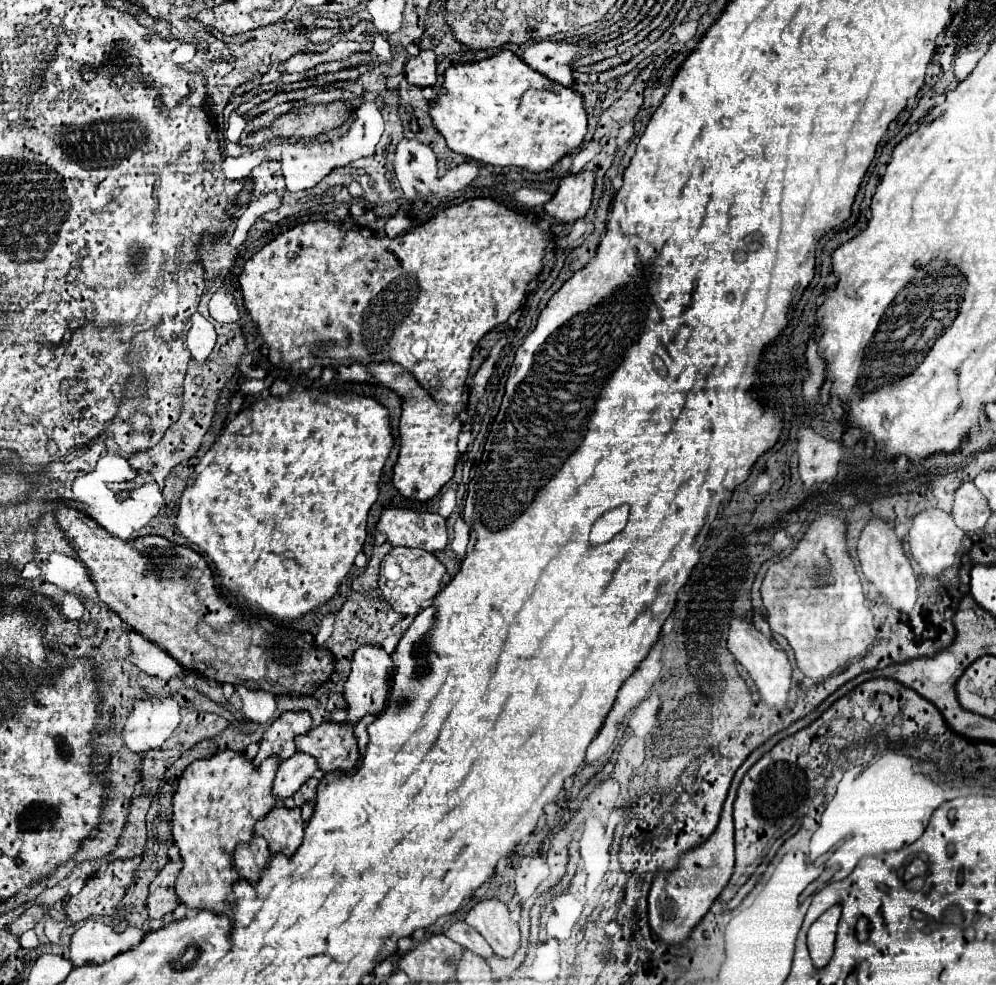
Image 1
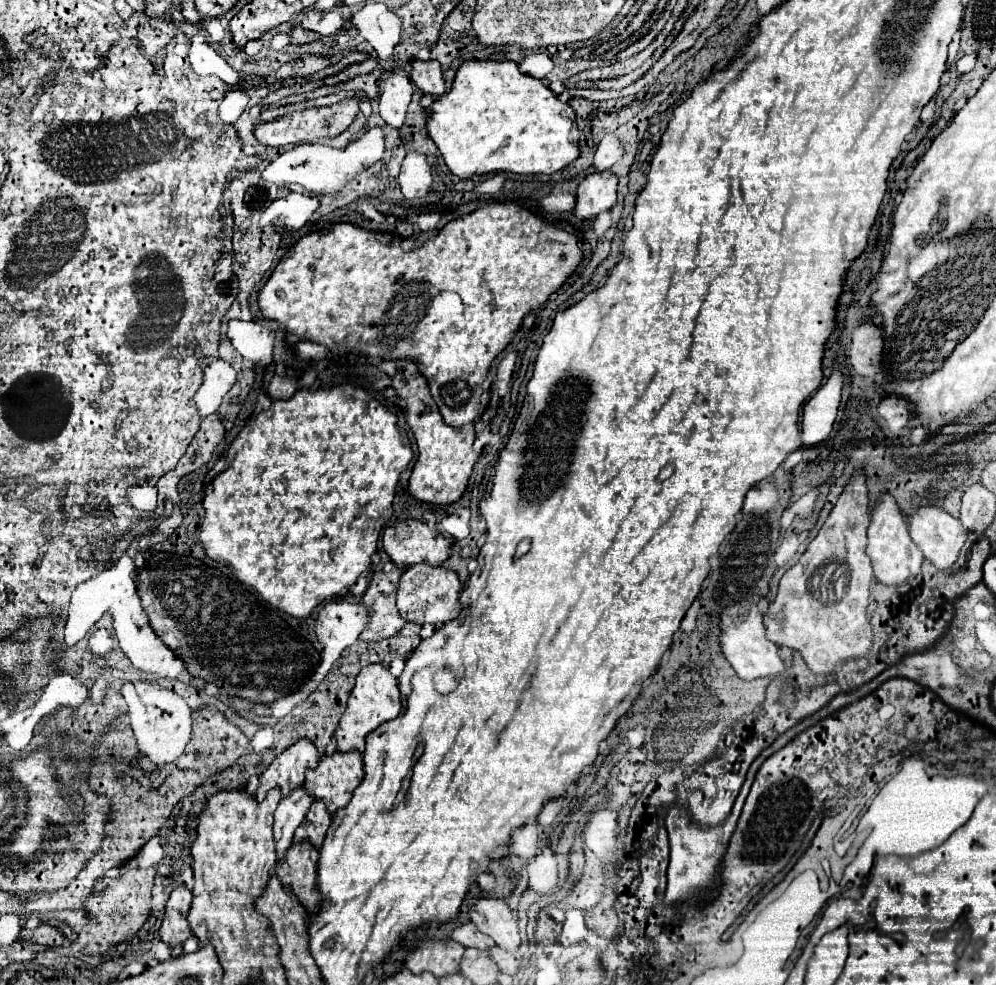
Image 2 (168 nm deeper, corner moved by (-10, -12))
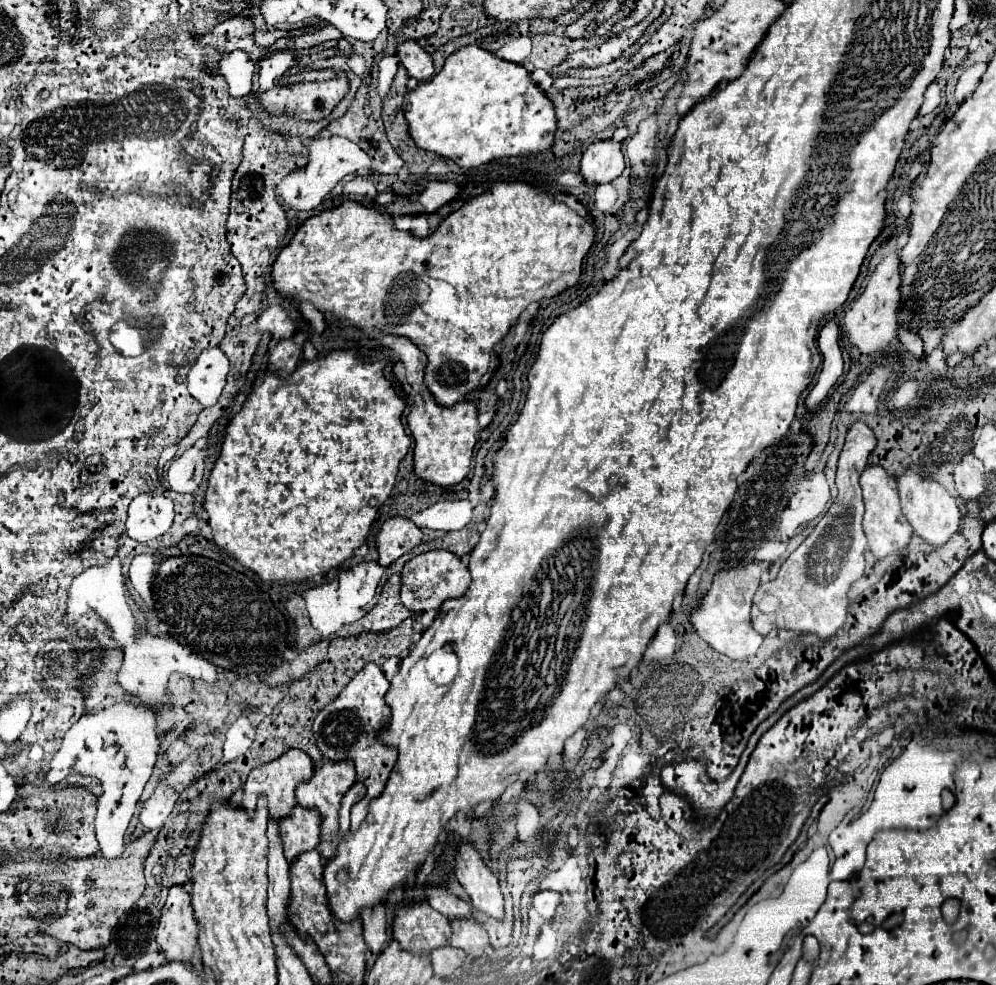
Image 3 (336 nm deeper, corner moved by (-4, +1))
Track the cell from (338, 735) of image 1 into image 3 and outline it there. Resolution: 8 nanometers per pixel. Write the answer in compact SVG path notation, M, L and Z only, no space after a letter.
M325 761L323 767L313 773L313 779L307 783L301 783L295 791L297 805L301 805L305 809L317 809L321 815L321 841L317 845L317 851L325 861L333 859L337 853L337 831L339 831L339 815L337 813L339 813L343 795L353 787L353 783L355 783L355 767L351 761L341 761L341 763Z

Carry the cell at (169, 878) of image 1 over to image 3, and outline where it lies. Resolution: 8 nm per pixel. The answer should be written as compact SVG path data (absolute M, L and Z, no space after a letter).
M171 887L157 929L157 943L165 953L165 961L193 965L197 947L197 923L189 893L183 887Z

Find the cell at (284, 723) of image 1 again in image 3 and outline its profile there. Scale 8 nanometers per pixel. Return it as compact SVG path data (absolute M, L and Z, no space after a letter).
M291 749L291 751L287 751L285 755L281 755L279 759L271 761L271 763L265 763L265 765L259 765L259 767L255 767L255 769L249 773L249 777L247 777L245 785L243 785L245 797L243 797L241 807L243 807L249 815L253 815L255 805L257 805L257 797L259 797L259 795L267 795L267 801L269 801L269 819L279 819L279 821L281 821L283 817L291 815L293 807L297 805L297 803L295 803L295 787L297 787L299 783L303 783L303 779L311 779L311 775L313 775L311 757L305 755L305 753L299 751L299 749Z

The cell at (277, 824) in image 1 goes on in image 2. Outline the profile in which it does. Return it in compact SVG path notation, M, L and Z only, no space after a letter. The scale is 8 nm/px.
M293 842L289 852L285 852L285 860L277 860L275 864L277 876L281 876L283 884L291 888L291 892L309 912L315 912L321 900L315 892L317 858L319 850L309 842Z

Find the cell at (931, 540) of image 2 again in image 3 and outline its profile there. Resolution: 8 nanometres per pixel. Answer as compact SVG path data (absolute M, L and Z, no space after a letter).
M907 469L903 475L897 477L897 491L899 491L899 497L901 497L903 515L909 519L911 527L915 529L915 533L919 537L923 537L927 543L931 543L931 545L943 545L959 529L961 511L957 507L957 501L937 481L925 479L925 477L917 475L915 471Z

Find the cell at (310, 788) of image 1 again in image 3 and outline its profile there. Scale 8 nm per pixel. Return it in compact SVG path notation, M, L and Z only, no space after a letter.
M297 805L291 817L285 817L279 827L287 863L293 863L293 859L297 859L303 851L311 851L319 843L321 819L319 813L313 809L303 809Z

